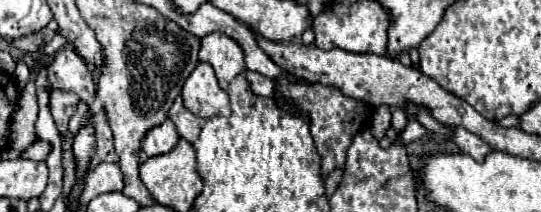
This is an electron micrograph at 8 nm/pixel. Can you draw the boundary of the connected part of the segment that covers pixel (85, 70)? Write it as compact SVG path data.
M64 44L54 62L48 66L48 86L46 90L72 90L80 96L82 102L92 104L96 96L92 62L84 62L78 50L72 44Z

